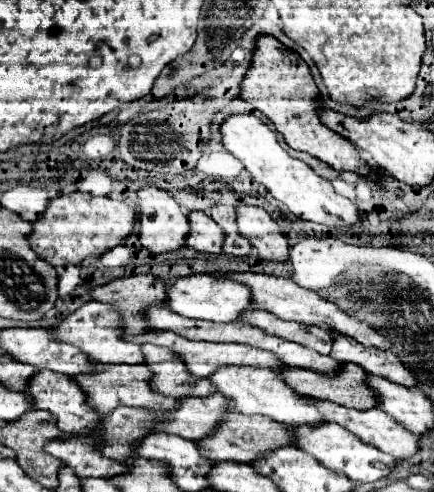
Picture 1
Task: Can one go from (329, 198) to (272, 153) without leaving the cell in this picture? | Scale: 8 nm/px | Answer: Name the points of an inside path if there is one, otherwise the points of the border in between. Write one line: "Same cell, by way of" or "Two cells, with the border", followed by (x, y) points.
Same cell, by way of (300, 191)

